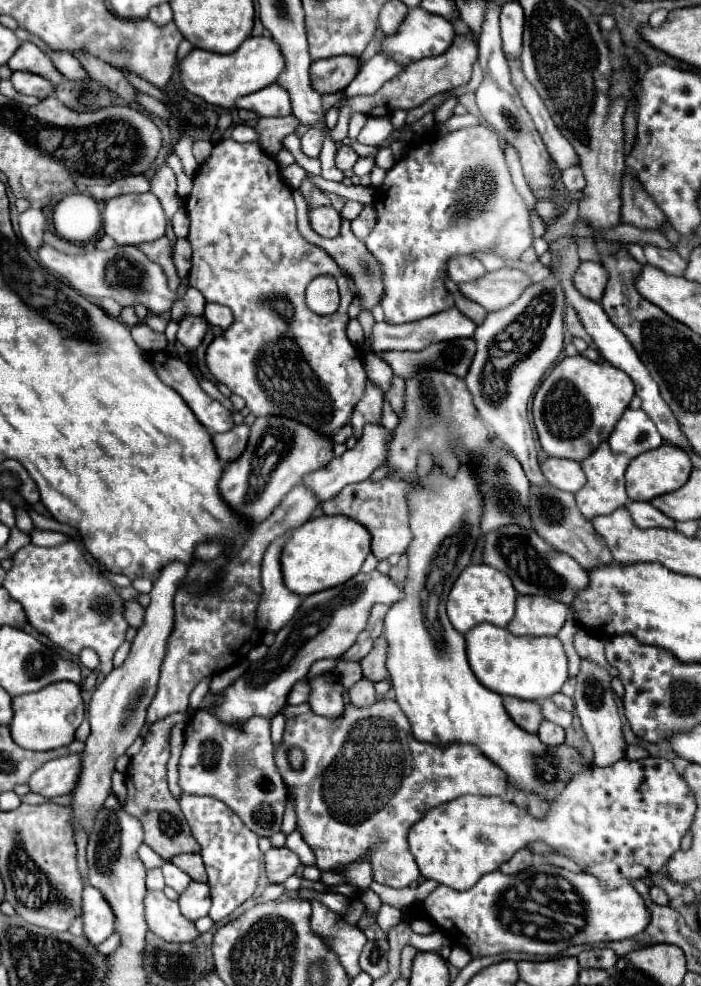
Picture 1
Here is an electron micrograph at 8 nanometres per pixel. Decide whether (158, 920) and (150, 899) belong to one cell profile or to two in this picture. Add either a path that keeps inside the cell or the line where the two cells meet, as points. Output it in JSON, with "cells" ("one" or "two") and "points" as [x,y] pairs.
{"cells":"one","points":[[156,910]]}

